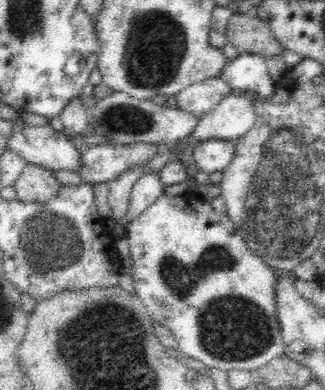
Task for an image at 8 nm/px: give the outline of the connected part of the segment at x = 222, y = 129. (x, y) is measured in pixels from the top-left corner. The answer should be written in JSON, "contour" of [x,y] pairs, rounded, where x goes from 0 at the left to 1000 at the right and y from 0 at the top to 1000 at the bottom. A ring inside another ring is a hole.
{"contour":[[[711,231],[634,295],[612,303],[606,323],[588,341],[588,367],[606,356],[714,356],[729,359],[751,346],[788,310],[778,256],[763,244],[742,244]]]}

